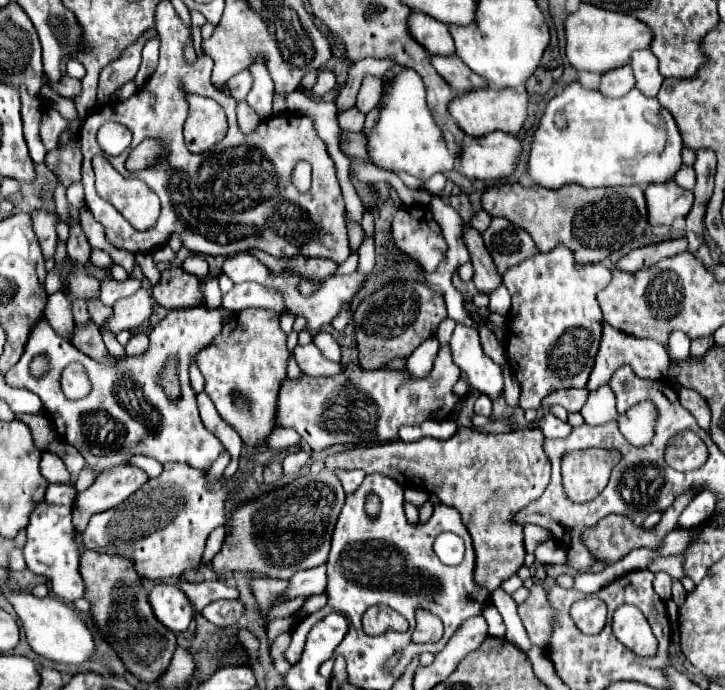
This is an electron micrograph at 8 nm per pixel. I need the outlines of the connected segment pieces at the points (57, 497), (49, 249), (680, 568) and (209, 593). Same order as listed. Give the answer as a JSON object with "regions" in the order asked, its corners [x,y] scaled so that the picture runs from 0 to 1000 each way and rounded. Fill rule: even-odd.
{"regions":[[[[83,699],[83,701],[69,701],[63,710],[63,728],[69,730],[94,730],[99,733],[105,725],[108,710],[102,707],[102,699]]],[[[47,307],[44,322],[47,322],[50,342],[52,342],[52,348],[55,348],[55,357],[58,357],[61,374],[74,371],[77,354],[80,354],[80,342],[77,342],[74,328],[77,328],[77,322],[80,322],[80,313],[77,313],[77,310],[66,310],[66,307]]],[[[943,800],[941,803],[932,803],[932,806],[921,806],[921,809],[902,809],[897,817],[894,817],[894,826],[897,829],[921,829],[927,838],[932,841],[941,841],[946,835],[946,826],[943,826]]],[[[292,841],[292,843],[248,843],[248,855],[265,872],[270,887],[276,887],[281,878],[287,878],[295,870],[328,867],[328,855],[312,849],[303,841]]]]}

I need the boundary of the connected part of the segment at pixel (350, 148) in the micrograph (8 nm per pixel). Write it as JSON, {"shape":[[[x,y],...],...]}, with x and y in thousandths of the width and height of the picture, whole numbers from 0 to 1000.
{"shape":[[[474,188],[469,194],[469,214],[477,226],[497,226],[497,229],[508,232],[508,226],[505,226],[505,197],[502,194]]]}

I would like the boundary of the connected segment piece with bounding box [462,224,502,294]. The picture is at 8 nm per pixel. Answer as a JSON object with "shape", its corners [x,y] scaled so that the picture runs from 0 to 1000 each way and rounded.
{"shape":[[[640,325],[637,348],[648,365],[648,380],[654,386],[654,400],[651,400],[654,414],[659,417],[659,423],[676,426],[681,417],[692,412],[692,400],[687,400],[687,394],[681,391],[681,380],[665,351],[665,339],[654,333],[648,325]]]}

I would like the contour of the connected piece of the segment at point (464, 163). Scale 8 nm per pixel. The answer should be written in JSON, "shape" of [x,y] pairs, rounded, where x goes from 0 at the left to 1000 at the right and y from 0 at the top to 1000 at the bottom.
{"shape":[[[676,191],[665,200],[640,206],[629,226],[629,243],[643,258],[679,261],[709,249],[712,229],[717,223],[717,206],[698,191]]]}

